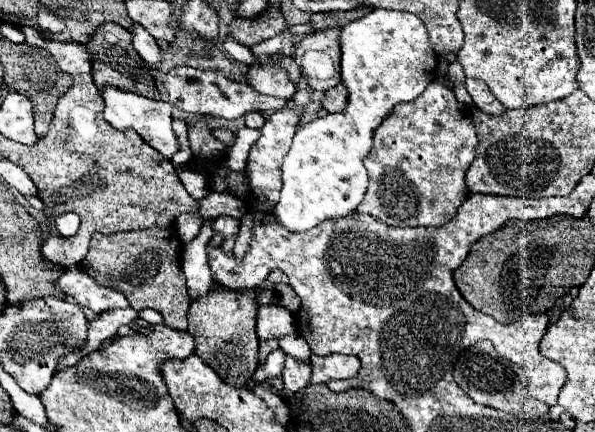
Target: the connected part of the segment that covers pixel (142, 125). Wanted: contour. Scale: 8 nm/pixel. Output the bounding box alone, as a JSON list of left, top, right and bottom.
[102,86,180,162]

